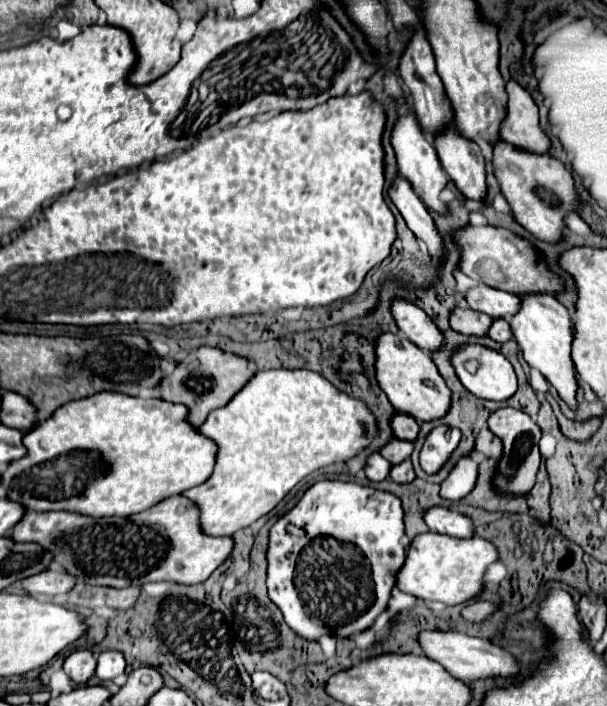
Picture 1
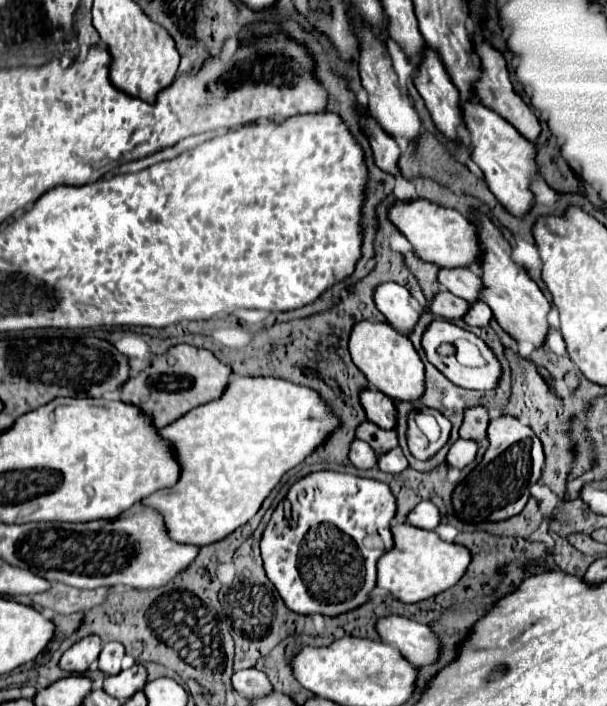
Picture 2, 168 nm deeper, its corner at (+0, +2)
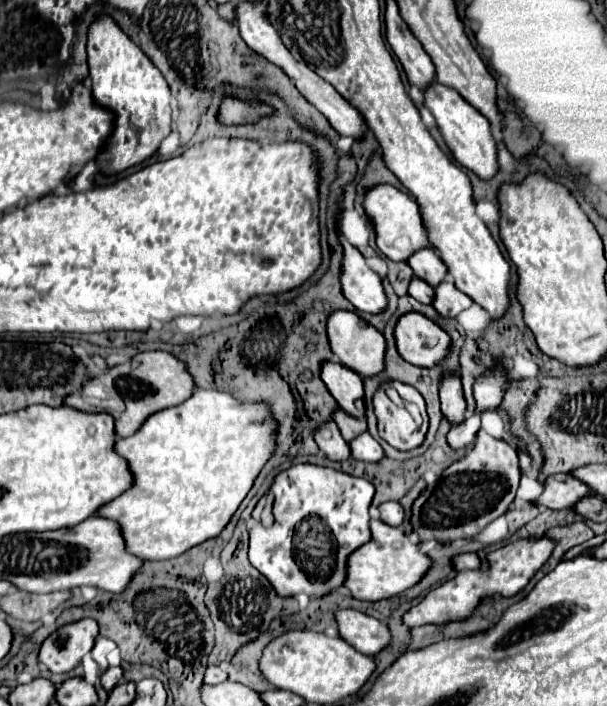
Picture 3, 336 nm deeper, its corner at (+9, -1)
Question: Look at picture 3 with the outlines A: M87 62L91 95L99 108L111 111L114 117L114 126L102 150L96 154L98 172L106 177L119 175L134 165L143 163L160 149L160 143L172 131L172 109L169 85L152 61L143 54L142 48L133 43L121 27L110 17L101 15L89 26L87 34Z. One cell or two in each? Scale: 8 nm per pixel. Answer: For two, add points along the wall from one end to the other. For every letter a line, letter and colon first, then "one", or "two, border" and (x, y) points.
A: one

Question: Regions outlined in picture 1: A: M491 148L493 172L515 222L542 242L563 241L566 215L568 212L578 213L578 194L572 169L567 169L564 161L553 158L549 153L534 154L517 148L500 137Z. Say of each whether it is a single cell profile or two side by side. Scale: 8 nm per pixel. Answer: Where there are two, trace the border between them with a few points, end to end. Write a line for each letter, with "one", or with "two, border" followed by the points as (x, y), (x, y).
A: one

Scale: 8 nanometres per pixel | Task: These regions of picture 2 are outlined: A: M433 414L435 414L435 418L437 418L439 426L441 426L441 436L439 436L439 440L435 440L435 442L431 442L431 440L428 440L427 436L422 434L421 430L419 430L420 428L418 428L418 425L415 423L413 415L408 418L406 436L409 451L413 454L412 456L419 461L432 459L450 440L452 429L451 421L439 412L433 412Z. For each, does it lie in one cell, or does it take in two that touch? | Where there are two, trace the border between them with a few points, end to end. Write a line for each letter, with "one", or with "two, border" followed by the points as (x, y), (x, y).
A: one

